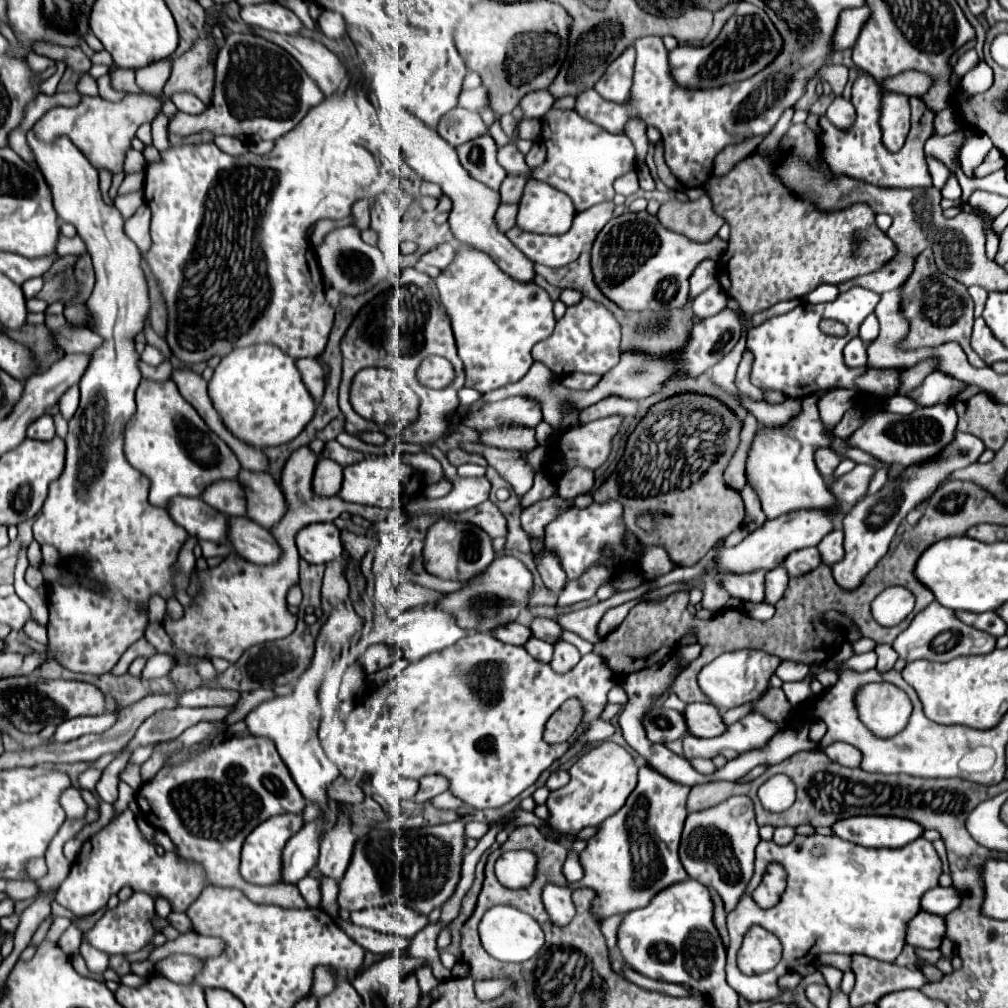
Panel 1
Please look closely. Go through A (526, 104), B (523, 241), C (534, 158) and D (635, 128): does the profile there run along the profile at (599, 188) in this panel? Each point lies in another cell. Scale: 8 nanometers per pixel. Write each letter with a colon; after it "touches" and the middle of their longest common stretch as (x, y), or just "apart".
A: touches (545, 112)
B: touches (594, 205)
C: touches (546, 155)
D: touches (633, 146)

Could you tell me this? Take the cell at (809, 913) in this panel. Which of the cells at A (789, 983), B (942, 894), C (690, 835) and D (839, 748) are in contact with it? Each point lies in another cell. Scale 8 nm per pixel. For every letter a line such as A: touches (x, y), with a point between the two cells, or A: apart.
A: touches (779, 978)
B: touches (923, 894)
C: touches (749, 880)
D: apart

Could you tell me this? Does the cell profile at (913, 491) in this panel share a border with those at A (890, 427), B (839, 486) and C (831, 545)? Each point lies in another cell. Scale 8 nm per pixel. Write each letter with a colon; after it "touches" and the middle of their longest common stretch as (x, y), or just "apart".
A: touches (926, 459)
B: touches (857, 500)
C: touches (842, 544)

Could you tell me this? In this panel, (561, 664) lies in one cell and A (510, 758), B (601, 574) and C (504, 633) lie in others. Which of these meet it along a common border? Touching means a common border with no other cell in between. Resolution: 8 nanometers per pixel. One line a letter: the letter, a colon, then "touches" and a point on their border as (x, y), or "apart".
A: touches (566, 671)
B: apart
C: apart

